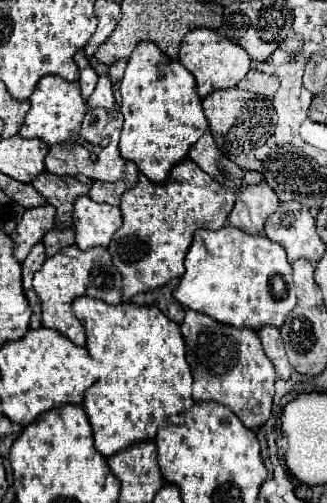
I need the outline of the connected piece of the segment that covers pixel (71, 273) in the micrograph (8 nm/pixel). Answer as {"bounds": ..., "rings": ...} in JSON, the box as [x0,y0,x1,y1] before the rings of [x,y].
{"bounds":[33,246,121,346],"rings":[[[67,246],[59,250],[53,258],[47,258],[39,272],[35,272],[33,288],[43,306],[43,326],[53,328],[67,336],[77,346],[85,346],[85,328],[77,324],[77,318],[71,310],[71,304],[79,296],[91,296],[107,300],[109,304],[121,302],[121,274],[111,262],[107,248],[95,246],[89,250],[79,250],[77,246]]]}

